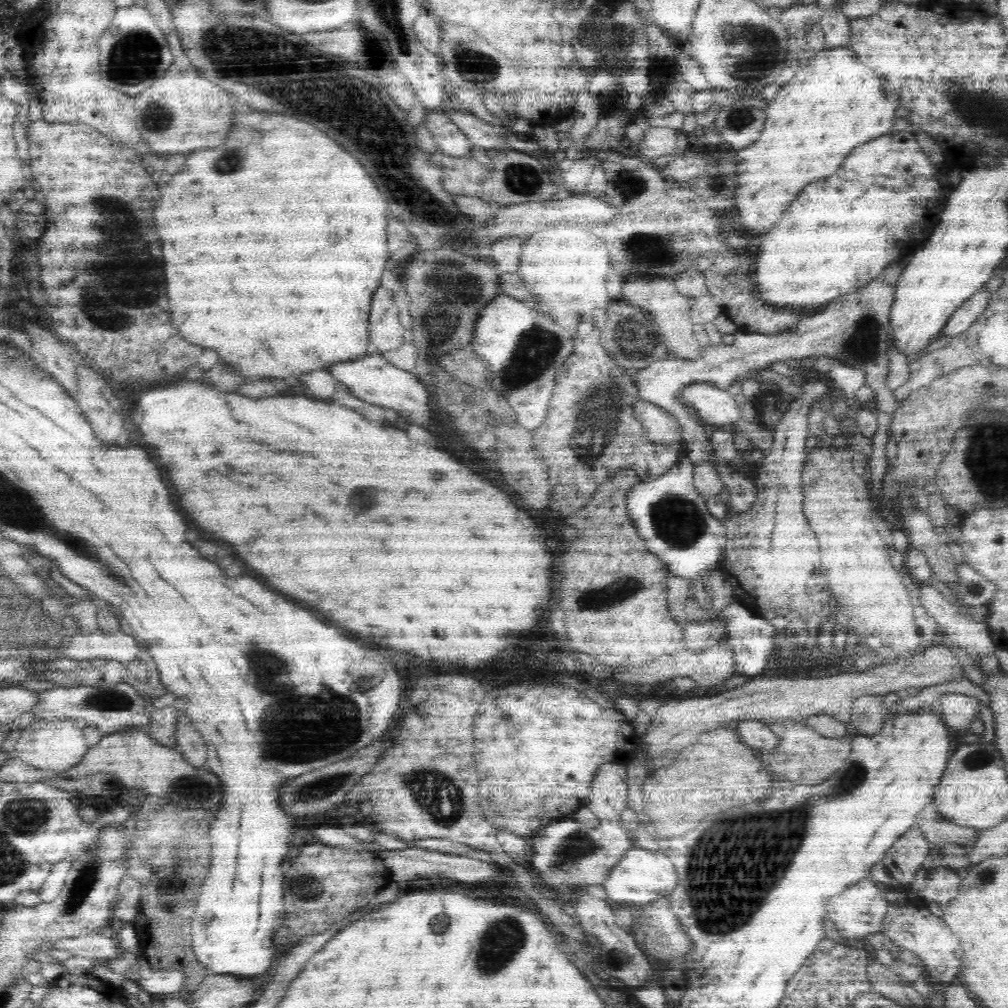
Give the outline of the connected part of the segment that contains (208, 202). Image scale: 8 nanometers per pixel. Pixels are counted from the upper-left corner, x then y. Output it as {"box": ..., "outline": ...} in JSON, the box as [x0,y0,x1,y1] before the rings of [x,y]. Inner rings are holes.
{"box":[154,112,390,378],"outline":[[[234,112],[234,126],[228,132],[224,146],[200,148],[198,152],[188,154],[182,170],[176,176],[172,176],[172,180],[166,184],[166,190],[161,190],[161,194],[166,196],[161,196],[160,204],[154,208],[154,218],[158,224],[160,240],[164,244],[166,288],[170,298],[171,322],[176,324],[179,334],[188,342],[202,348],[218,350],[220,358],[232,364],[244,376],[268,376],[268,378],[300,376],[312,370],[326,368],[334,362],[344,362],[348,358],[356,359],[368,354],[368,310],[372,296],[380,286],[380,278],[388,260],[387,226],[390,217],[386,214],[388,208],[386,198],[380,194],[376,183],[368,176],[364,166],[354,156],[350,156],[336,140],[332,140],[325,132],[316,130],[314,126],[290,116],[284,116],[284,128],[282,128],[282,116],[278,114]],[[232,146],[242,146],[242,156],[240,154],[236,156],[236,150],[232,150]],[[202,262],[208,262],[208,278],[194,278],[196,274],[192,270],[200,268]]]}

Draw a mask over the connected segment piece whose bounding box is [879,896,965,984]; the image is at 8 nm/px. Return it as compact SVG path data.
M892 896L890 900L879 937L892 942L897 949L915 952L918 956L917 962L924 967L930 983L952 983L965 966L964 951L958 937L942 918L936 918L930 912L918 910L914 906L900 908L900 902L892 900Z

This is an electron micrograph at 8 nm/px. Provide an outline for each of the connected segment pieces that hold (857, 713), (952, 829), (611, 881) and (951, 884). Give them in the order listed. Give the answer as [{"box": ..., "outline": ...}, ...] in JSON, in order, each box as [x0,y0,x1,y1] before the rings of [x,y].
[{"box":[850,695,886,735],"outline":[[[882,695],[855,698],[851,706],[850,730],[860,735],[878,734],[884,726],[886,714]]]},{"box":[920,819,982,848],"outline":[[[945,819],[944,822],[936,822],[936,824],[922,824],[920,831],[930,846],[954,843],[966,848],[972,845],[982,830],[956,825]]]},{"box":[602,848,676,904],"outline":[[[630,848],[624,858],[614,864],[608,878],[602,882],[606,896],[614,902],[630,902],[630,904],[648,904],[666,896],[666,890],[674,890],[676,886],[676,872],[670,866],[670,858],[662,852],[648,852],[642,848]]]},{"box":[910,866,962,910],"outline":[[[942,866],[933,869],[934,872],[928,870],[921,867],[916,872],[916,880],[910,884],[910,892],[914,892],[918,898],[924,898],[926,902],[940,902],[943,910],[958,896],[962,872]]]}]

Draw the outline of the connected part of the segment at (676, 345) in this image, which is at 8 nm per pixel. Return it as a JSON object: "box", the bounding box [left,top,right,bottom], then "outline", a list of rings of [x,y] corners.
{"box":[623,277,706,360],"outline":[[[630,277],[623,286],[623,298],[648,311],[661,333],[661,339],[669,347],[670,355],[682,360],[698,360],[703,355],[706,342],[699,342],[699,329],[691,321],[692,299],[678,293],[675,280],[662,277]]]}

